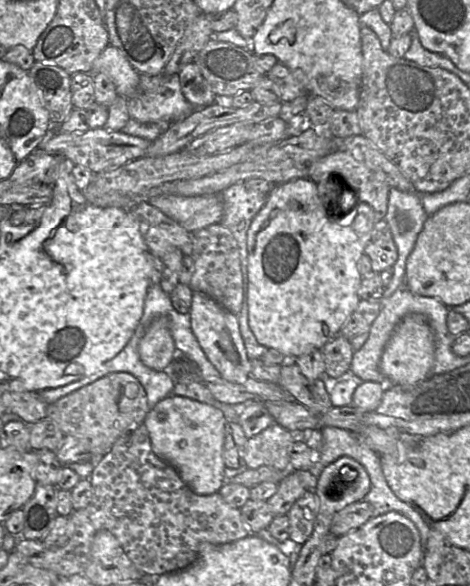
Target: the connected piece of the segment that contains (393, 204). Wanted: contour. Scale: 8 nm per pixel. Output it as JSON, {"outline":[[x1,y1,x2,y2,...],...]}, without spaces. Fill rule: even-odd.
{"outline":[[390,188,385,220,392,232,398,258,392,268,393,278,389,286,384,288,384,297,392,295,406,283,406,262,428,217,420,194]]}

